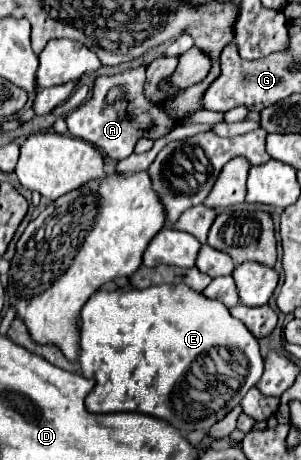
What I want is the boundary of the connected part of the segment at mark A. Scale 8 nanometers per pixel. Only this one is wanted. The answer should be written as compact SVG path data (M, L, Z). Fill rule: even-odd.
M136 67L136 69L126 69L122 75L114 75L114 77L98 77L96 85L92 89L92 99L86 101L84 105L80 105L76 111L72 111L66 117L68 123L68 131L78 137L84 139L88 143L92 143L94 147L98 147L102 153L106 153L108 157L120 161L124 157L128 157L136 145L136 141L140 137L150 137L150 139L158 139L162 135L166 135L170 129L174 129L176 125L180 125L174 117L170 117L164 109L162 103L152 103L142 95L142 87L144 87L144 71L146 67ZM112 87L124 87L126 95L116 101L114 105L106 107L104 97L108 93L108 89Z

